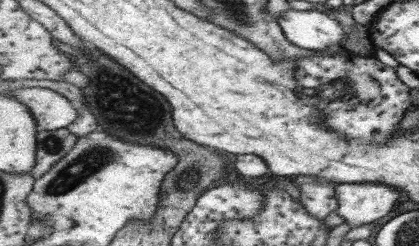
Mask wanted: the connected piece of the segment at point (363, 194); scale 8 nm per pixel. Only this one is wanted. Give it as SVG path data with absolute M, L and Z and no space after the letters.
M359 182L337 185L337 198L341 200L341 206L336 213L350 228L359 228L385 218L401 194L397 190L391 190L387 184Z

